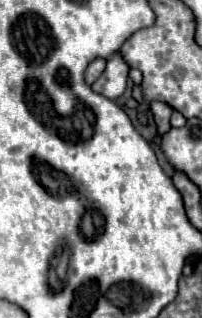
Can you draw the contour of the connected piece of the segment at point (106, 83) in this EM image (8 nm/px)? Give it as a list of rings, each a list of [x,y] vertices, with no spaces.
[[[113,53],[107,59],[107,67],[105,67],[103,75],[91,85],[91,89],[99,95],[105,95],[107,99],[117,99],[125,93],[127,79],[129,79],[127,61],[123,59],[121,53]]]

